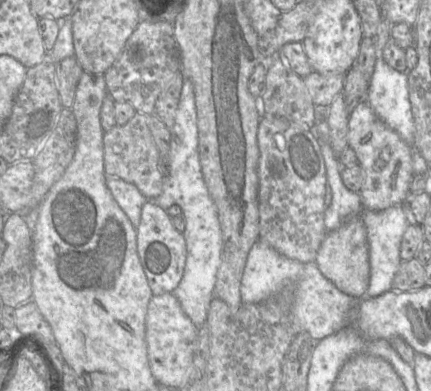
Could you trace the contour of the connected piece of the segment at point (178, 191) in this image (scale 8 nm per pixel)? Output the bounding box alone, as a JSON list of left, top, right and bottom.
[153,79,222,331]

